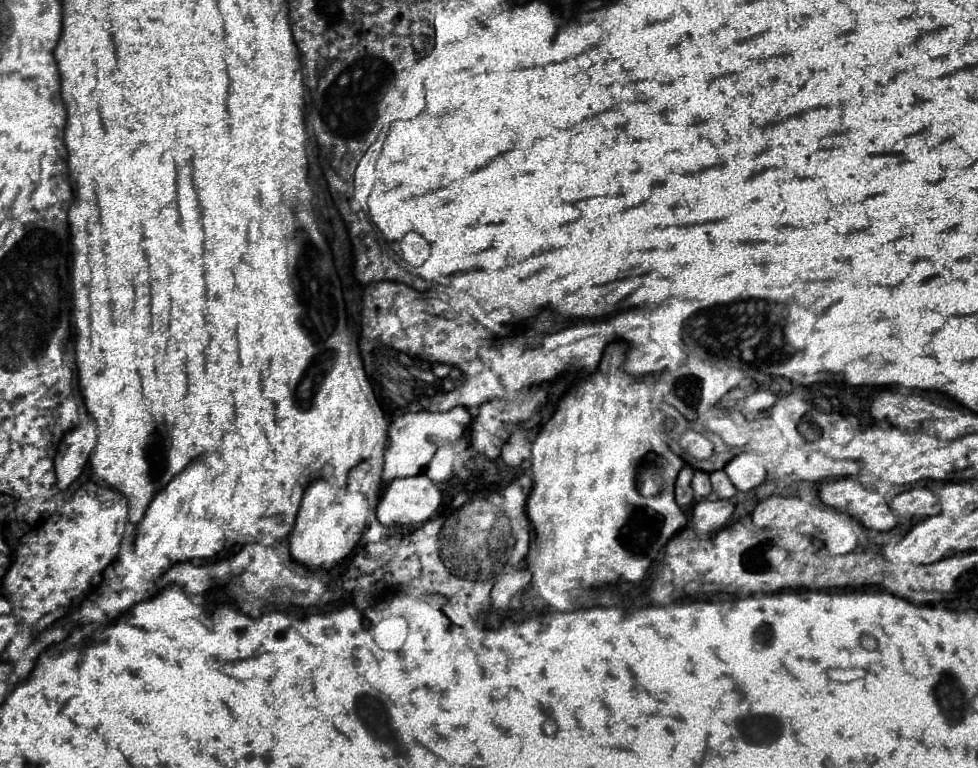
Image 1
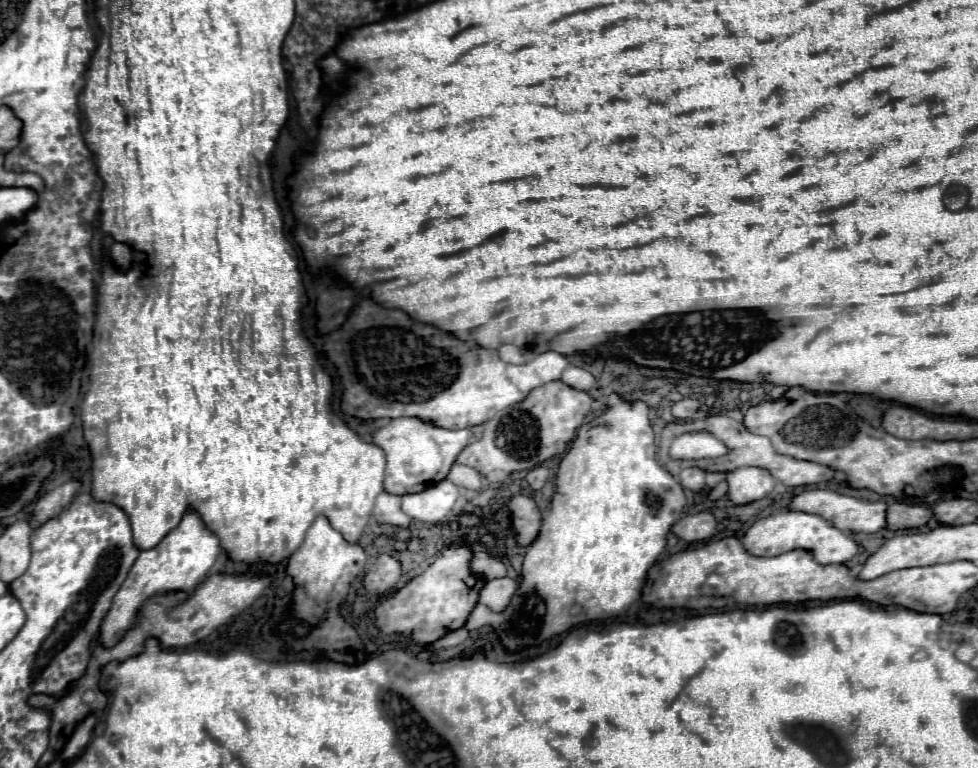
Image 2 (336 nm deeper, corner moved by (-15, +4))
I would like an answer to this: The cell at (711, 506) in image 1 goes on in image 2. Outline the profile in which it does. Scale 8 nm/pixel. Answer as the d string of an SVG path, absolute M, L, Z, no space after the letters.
M703 511L703 513L695 513L695 515L687 515L683 517L675 527L673 533L689 543L693 541L705 541L709 539L713 533L717 531L717 519L713 513Z

